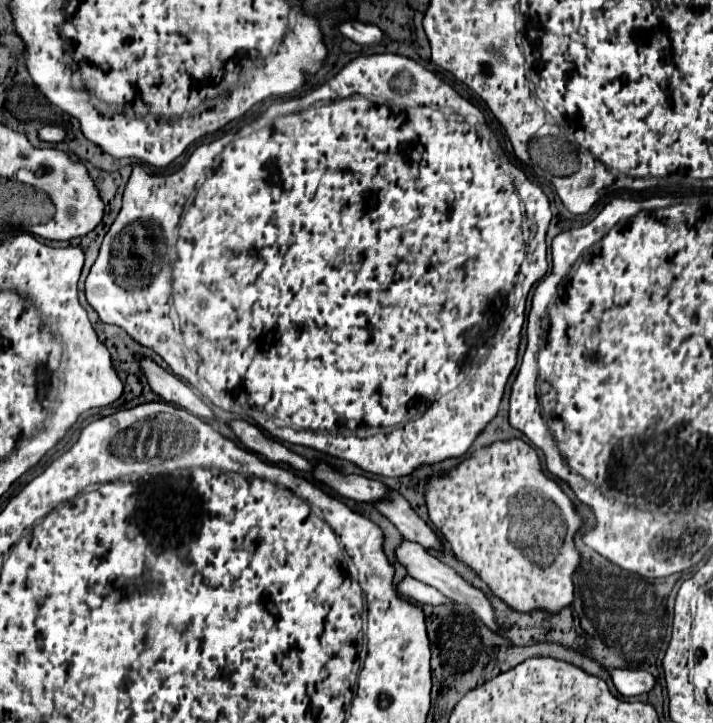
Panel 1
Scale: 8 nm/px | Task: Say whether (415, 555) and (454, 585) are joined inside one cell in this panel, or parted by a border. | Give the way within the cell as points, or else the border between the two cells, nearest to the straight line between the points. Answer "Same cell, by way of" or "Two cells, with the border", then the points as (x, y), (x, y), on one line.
Same cell, by way of (434, 571)

